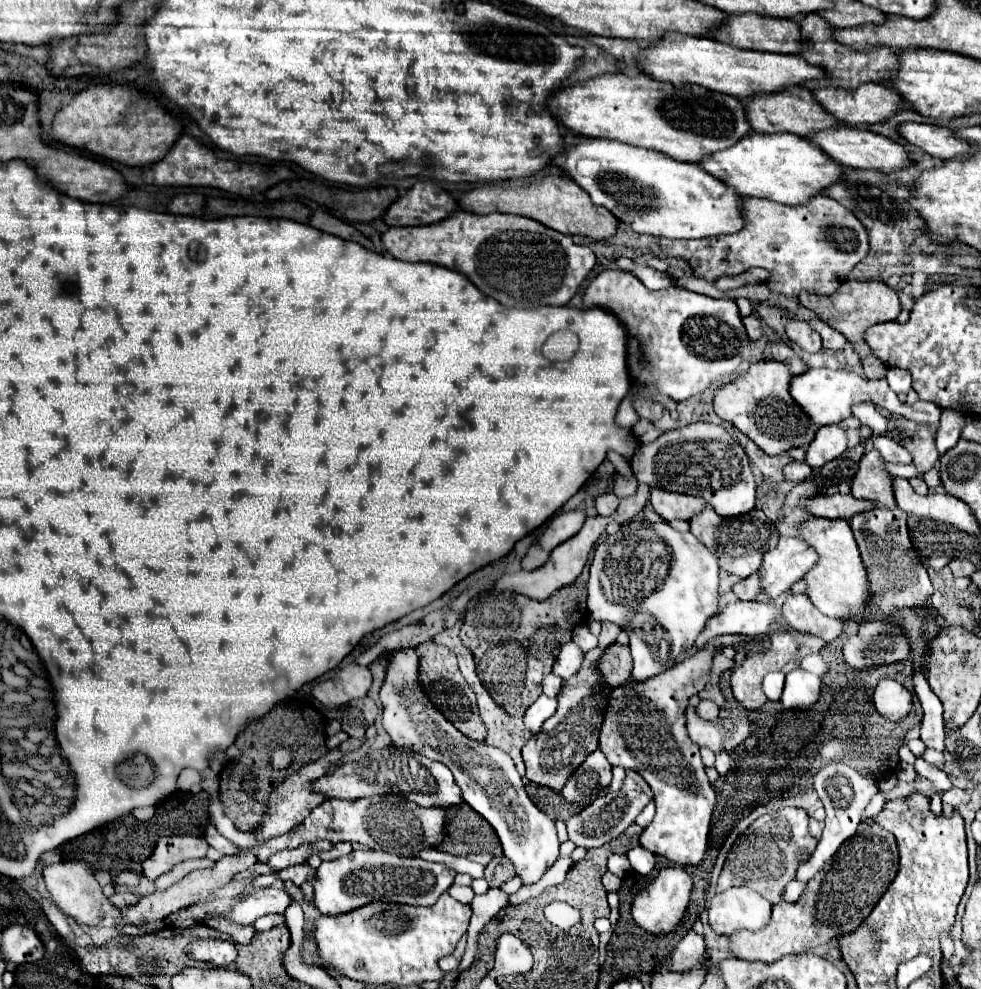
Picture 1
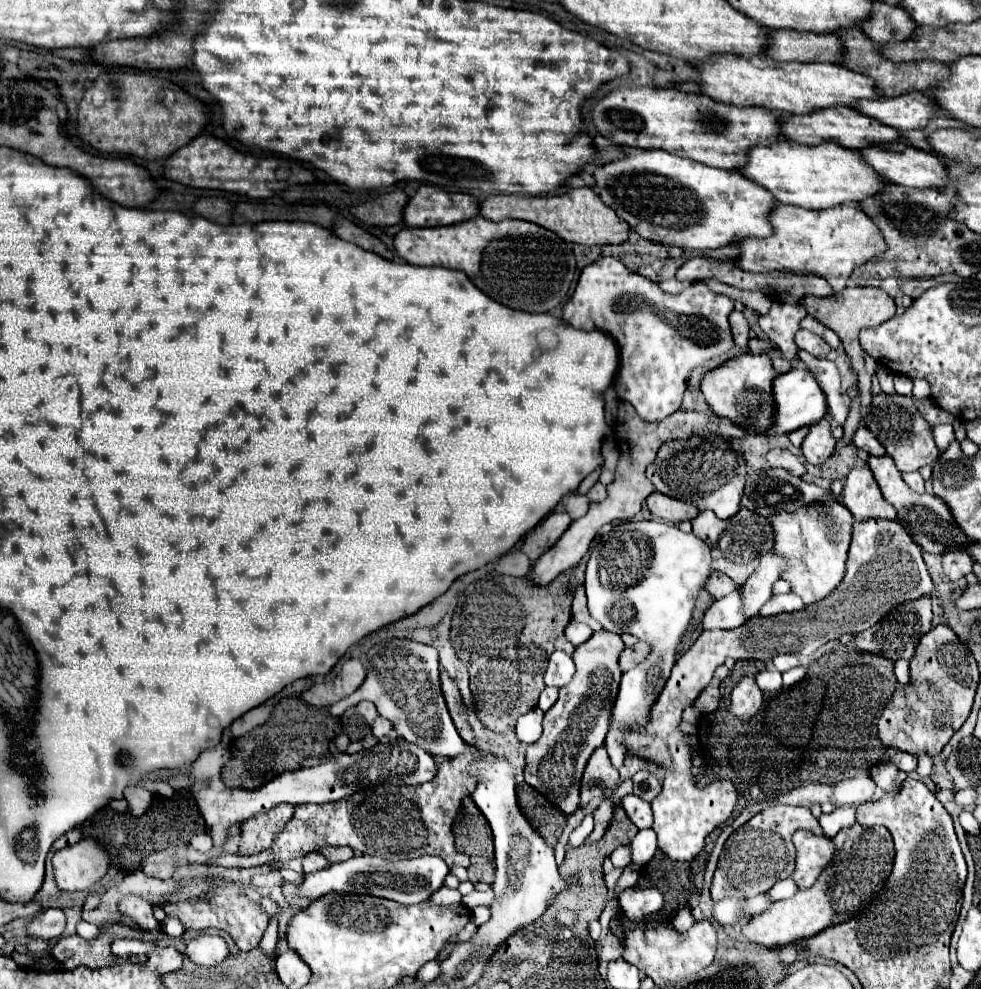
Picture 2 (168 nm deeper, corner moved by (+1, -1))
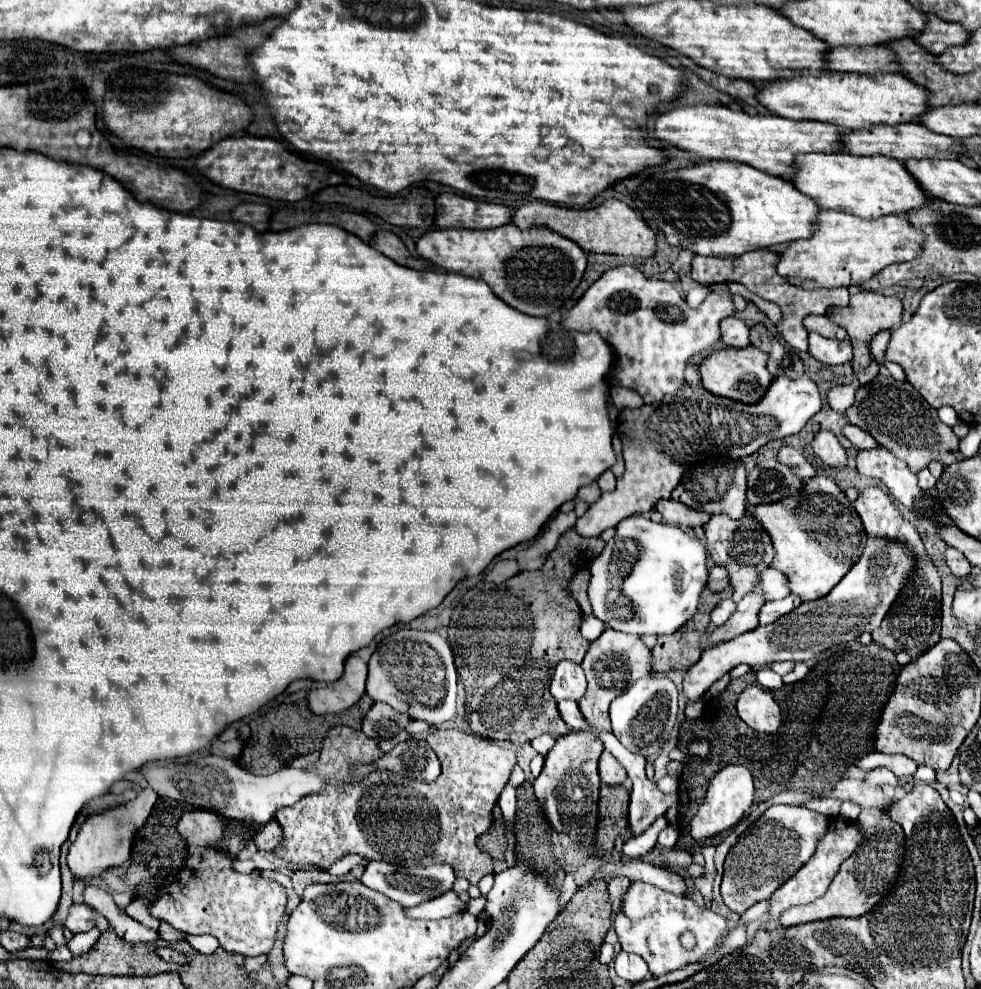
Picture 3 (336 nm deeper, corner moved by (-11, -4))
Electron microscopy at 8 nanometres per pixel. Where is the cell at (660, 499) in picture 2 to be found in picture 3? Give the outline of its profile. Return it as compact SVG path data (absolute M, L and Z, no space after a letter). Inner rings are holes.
M659 500L655 510L663 516L665 522L671 522L671 524L679 524L679 526L689 526L689 528L697 528L697 526L703 526L711 516L707 512L699 512L699 510L693 510L677 500Z

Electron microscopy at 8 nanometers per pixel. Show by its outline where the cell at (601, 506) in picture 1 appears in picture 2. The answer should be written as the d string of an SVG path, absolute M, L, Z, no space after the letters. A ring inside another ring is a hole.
M595 483L591 489L589 489L589 493L587 493L587 499L591 501L591 503L595 503L595 501L603 501L607 497L607 487L603 485L603 483Z

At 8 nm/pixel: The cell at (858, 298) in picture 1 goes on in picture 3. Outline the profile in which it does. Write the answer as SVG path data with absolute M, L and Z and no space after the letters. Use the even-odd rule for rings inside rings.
M857 292L857 294L851 296L849 306L845 306L845 308L829 308L827 310L827 318L833 324L845 328L847 334L849 334L849 338L851 338L851 344L853 344L853 362L851 364L853 364L853 370L855 370L855 374L857 374L857 378L859 378L861 384L871 382L877 376L877 372L879 372L879 368L877 368L877 370L873 370L873 374L865 374L865 366L861 364L863 360L871 360L871 350L869 350L871 338L877 332L881 332L881 330L899 326L899 322L901 322L901 310L903 308L901 308L901 300L899 298L883 296L883 294L877 294L877 292Z

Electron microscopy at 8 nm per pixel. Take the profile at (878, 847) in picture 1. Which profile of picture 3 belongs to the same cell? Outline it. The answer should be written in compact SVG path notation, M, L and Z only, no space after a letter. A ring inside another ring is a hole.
M865 808L859 814L857 822L863 828L863 840L857 846L857 850L839 866L827 892L805 906L793 906L785 910L781 914L781 926L797 926L805 922L835 918L835 916L857 918L869 912L891 890L891 886L897 880L899 866L903 862L903 852L905 852L903 828L879 808Z

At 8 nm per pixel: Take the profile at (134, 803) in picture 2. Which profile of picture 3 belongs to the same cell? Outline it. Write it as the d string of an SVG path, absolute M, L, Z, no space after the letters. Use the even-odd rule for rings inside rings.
M143 788L141 794L131 800L131 802L125 802L125 804L117 804L105 812L99 812L99 814L93 814L89 816L83 824L81 824L81 830L79 830L79 836L77 840L71 844L69 848L69 856L67 856L67 862L69 862L69 868L71 872L77 876L77 878L95 878L99 876L103 870L111 868L111 866L119 866L123 864L125 860L129 860L129 854L131 854L131 846L133 846L133 840L139 832L139 828L145 824L145 820L149 818L151 814L151 808L157 800L157 794L153 788Z

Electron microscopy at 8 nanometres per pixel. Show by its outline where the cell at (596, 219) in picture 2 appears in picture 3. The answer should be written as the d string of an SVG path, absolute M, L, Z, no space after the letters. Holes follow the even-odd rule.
M605 200L599 208L565 208L565 206L555 206L547 202L527 202L521 208L515 210L513 224L519 226L521 230L539 226L539 228L549 228L555 230L557 234L577 242L585 252L597 252L597 254L621 254L621 256L641 256L641 258L651 258L657 250L657 236L655 232L645 224L639 212L635 212L631 206L619 200Z

